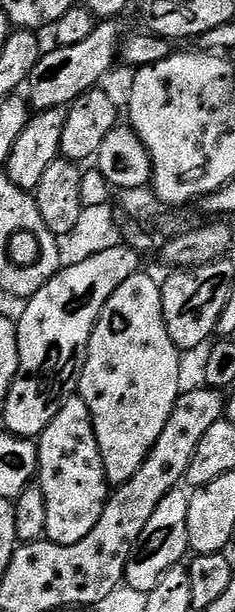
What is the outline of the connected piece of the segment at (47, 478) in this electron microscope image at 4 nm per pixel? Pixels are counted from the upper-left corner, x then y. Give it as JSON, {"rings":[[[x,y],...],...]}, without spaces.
{"rings":[[[75,394],[66,399],[64,406],[60,406],[60,414],[56,414],[52,422],[48,422],[41,436],[37,437],[36,443],[38,446],[36,480],[48,506],[45,539],[60,546],[72,546],[80,542],[80,538],[88,538],[88,534],[92,534],[96,522],[100,522],[100,514],[104,514],[104,506],[110,499],[112,491],[112,485],[106,478],[104,462],[100,458],[100,446],[96,442],[96,430],[92,426],[92,414],[81,396]]]}

